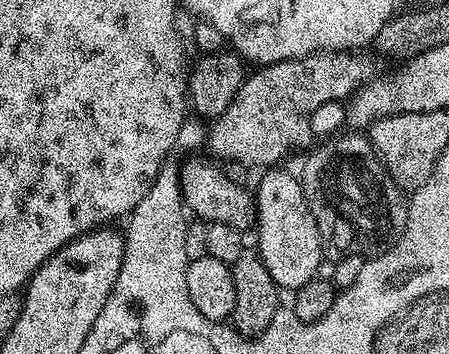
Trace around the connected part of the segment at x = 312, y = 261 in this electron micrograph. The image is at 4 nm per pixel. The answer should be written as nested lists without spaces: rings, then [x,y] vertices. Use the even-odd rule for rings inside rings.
[[[270,168],[258,182],[256,189],[256,231],[258,230],[258,243],[256,249],[258,255],[264,260],[264,266],[272,276],[272,280],[283,291],[293,292],[299,290],[304,284],[313,282],[319,277],[322,266],[322,254],[324,255],[324,243],[322,233],[316,224],[316,220],[310,211],[310,205],[306,199],[306,193],[302,191],[301,181],[294,178],[283,168]]]

